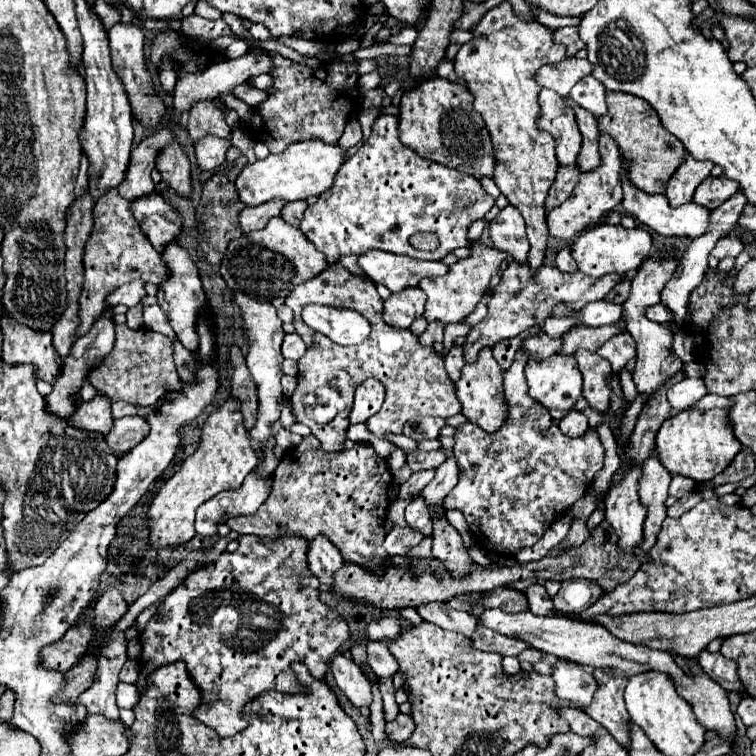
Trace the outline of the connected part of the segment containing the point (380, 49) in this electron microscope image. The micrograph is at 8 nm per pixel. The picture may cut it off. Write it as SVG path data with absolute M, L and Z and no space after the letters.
M391 43L385 45L373 45L365 49L357 49L354 51L354 56L356 60L362 59L374 59L377 56L387 56L387 55L410 55L412 51L412 46L397 46Z

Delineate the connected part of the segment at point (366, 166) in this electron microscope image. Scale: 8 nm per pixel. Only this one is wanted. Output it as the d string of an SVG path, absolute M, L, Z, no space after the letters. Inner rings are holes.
M381 114L371 126L369 140L337 172L331 190L307 206L299 228L327 256L329 264L337 262L341 254L363 254L369 248L441 260L453 248L469 246L467 226L491 210L489 198L477 178L429 162L401 144L397 116ZM417 232L437 234L439 248L433 252L415 250L409 238Z

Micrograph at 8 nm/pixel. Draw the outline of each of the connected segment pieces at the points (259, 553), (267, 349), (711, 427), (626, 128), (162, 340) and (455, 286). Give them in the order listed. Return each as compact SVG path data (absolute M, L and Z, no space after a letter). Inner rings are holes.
M295 534L273 538L273 542L269 542L269 538L239 536L239 548L235 552L223 552L215 562L191 574L159 604L157 614L139 636L143 654L139 660L141 674L137 688L145 688L145 676L157 666L181 660L187 664L189 674L203 692L203 700L195 716L221 736L233 736L247 726L241 718L243 706L261 692L301 692L303 686L297 684L293 670L289 668L291 662L303 662L313 676L323 678L327 660L349 638L349 628L337 612L329 610L319 600L319 580L309 574L305 562L307 546L309 542L305 538L297 538Z
M239 292L233 294L233 300L241 308L241 314L243 314L243 332L245 332L247 342L249 342L245 360L247 360L249 372L251 372L255 384L257 384L259 410L257 410L255 426L251 430L251 438L255 442L259 442L259 448L255 448L255 454L257 454L259 464L261 464L265 460L265 448L267 448L267 444L271 440L273 424L279 420L279 414L281 414L281 400L283 400L283 392L281 392L283 370L281 370L281 364L285 360L283 354L281 354L281 344L283 344L285 332L283 332L283 322L277 316L277 310L273 308L273 304L257 302L257 300L249 298L247 294L239 294Z
M713 408L713 410L683 410L681 414L673 414L661 424L655 440L655 452L659 462L665 466L669 474L687 476L695 482L707 482L721 474L729 466L729 462L739 454L743 446L733 436L727 424L727 410Z
M607 92L607 114L597 118L599 132L607 132L615 138L621 158L629 162L629 182L633 182L637 188L645 190L647 194L663 192L671 174L677 170L677 166L683 162L685 146L673 134L669 134L657 116L657 112L641 98L629 96L625 92Z
M115 324L115 344L105 358L89 372L89 382L105 392L111 400L125 400L135 406L153 406L161 398L161 390L179 388L179 374L173 362L171 340L149 328L131 330L127 324Z
M475 240L469 246L471 254L463 260L457 260L455 264L449 266L449 272L443 278L433 278L433 280L425 280L419 288L427 294L427 304L425 304L425 318L431 320L441 320L443 324L449 322L461 322L467 314L471 314L475 310L475 306L479 304L479 300L483 298L489 280L497 274L501 262L507 258L507 254L503 250L491 248L487 244L483 244L481 240Z

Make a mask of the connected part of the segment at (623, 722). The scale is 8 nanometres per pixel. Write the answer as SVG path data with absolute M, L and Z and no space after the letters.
M605 670L593 672L599 688L595 692L593 704L587 708L587 714L597 720L603 728L609 730L609 734L625 748L629 748L629 714L623 702L623 690L627 684L627 678L621 678L619 674L605 674Z

